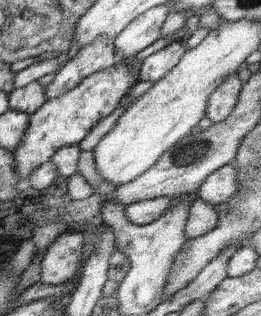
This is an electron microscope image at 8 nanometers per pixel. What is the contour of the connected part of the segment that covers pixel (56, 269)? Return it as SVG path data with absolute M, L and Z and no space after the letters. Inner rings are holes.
M64 232L51 245L41 261L41 282L61 285L69 282L82 267L84 233Z

